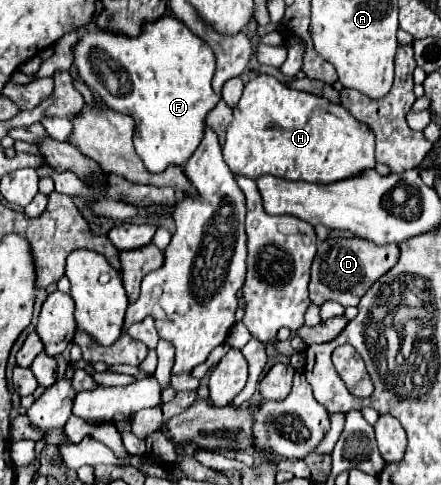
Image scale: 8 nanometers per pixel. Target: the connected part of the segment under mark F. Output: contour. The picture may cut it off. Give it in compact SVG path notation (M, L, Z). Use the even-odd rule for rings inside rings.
M162 16L146 24L142 36L128 38L112 32L86 32L74 46L80 80L100 94L112 110L136 120L134 146L150 172L182 166L202 142L206 114L218 104L212 90L214 52L178 18ZM108 64L122 70L108 70Z

